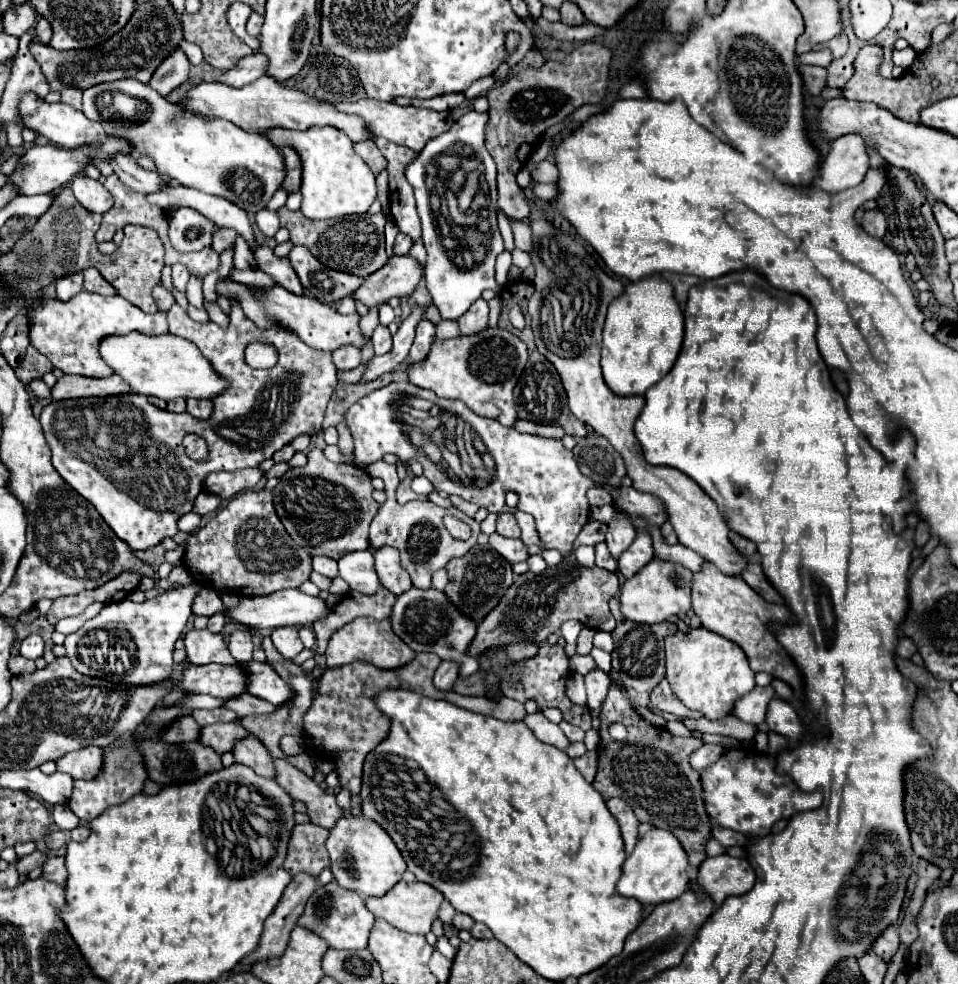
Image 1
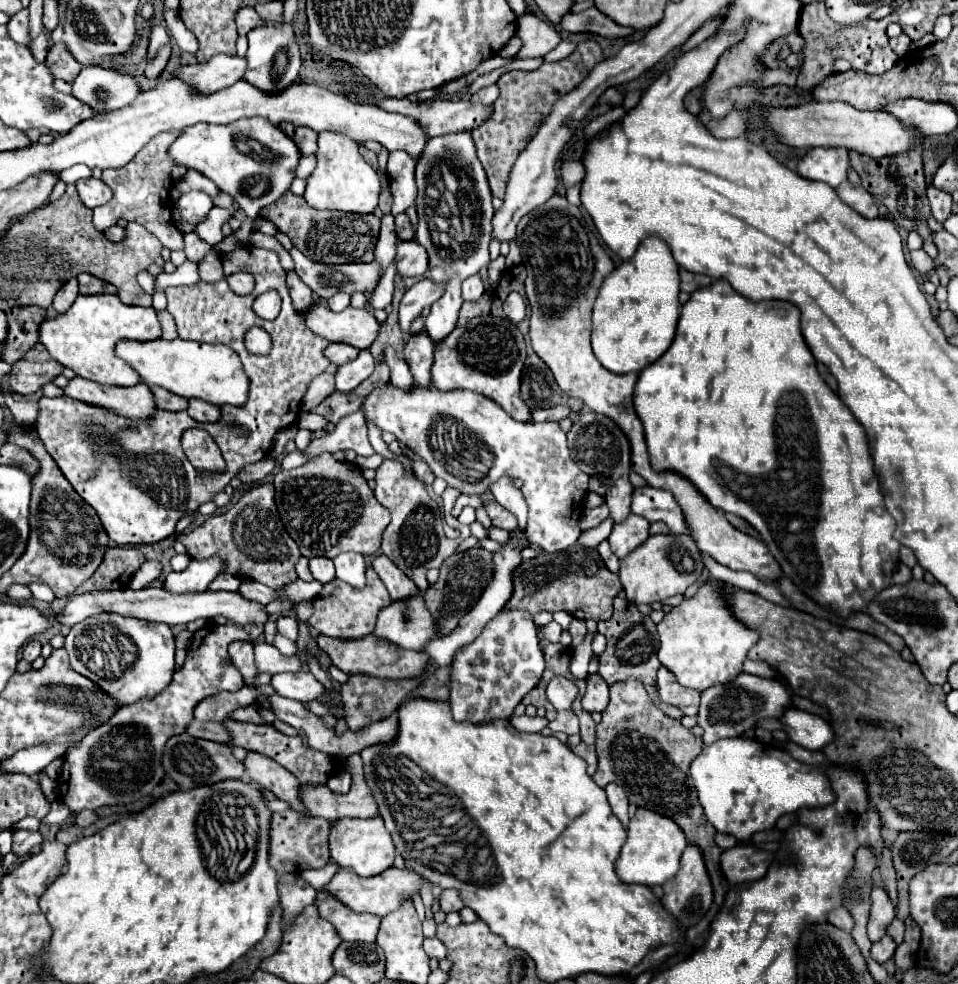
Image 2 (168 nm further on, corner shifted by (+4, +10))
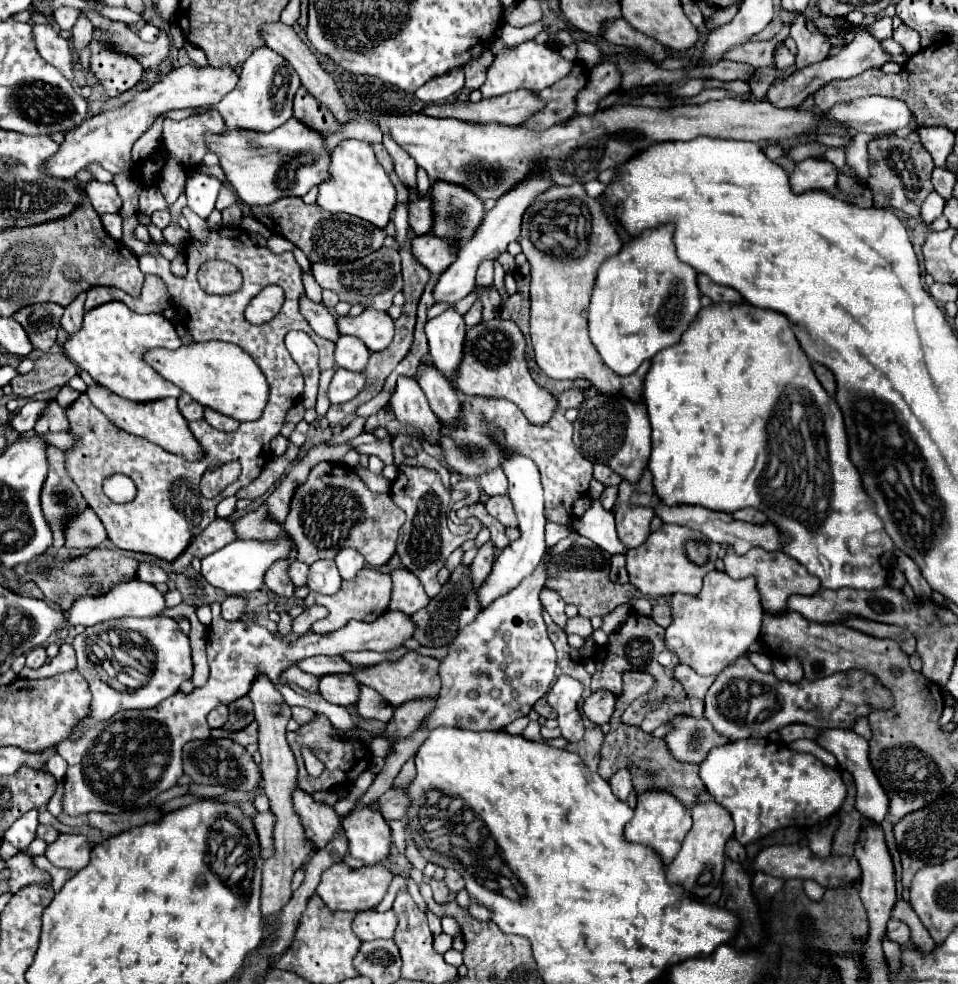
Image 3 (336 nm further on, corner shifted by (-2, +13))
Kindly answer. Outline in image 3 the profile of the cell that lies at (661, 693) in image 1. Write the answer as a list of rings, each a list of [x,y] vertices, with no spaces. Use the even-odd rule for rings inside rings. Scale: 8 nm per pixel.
[[[678,664],[676,666],[676,678],[684,684],[684,692],[694,698],[704,698],[716,676],[700,676],[690,666]]]

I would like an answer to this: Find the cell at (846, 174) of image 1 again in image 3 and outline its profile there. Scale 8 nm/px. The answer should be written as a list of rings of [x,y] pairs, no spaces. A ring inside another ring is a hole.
[[[806,158],[790,174],[790,188],[794,194],[802,194],[808,190],[830,192],[836,186],[836,180],[838,180],[838,170],[834,164],[826,160]]]

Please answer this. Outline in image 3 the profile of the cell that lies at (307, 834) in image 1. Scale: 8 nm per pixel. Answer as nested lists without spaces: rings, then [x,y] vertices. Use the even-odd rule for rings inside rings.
[[[264,812],[264,814],[256,814],[252,818],[258,840],[260,840],[260,850],[262,850],[262,858],[266,860],[270,854],[274,854],[274,840],[272,840],[272,828],[274,828],[274,814],[272,812]]]

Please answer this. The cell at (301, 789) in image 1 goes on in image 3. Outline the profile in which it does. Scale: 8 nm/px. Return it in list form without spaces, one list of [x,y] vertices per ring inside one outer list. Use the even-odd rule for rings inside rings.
[[[398,788],[388,790],[380,798],[380,808],[386,820],[406,820],[408,808],[410,808],[410,798],[406,792],[400,792]]]

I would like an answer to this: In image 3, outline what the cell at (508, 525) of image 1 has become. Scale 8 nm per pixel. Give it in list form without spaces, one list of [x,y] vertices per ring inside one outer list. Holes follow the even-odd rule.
[[[506,494],[492,496],[486,502],[486,510],[488,510],[490,516],[494,516],[496,520],[500,520],[504,526],[518,526],[518,518],[514,516],[514,508],[512,508],[510,498]]]

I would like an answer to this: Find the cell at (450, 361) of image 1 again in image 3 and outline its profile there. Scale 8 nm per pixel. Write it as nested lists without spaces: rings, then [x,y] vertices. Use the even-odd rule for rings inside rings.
[[[494,318],[488,324],[482,322],[478,326],[468,328],[466,348],[462,368],[458,370],[456,388],[466,396],[486,396],[486,398],[506,398],[514,402],[532,424],[546,424],[558,408],[558,400],[544,388],[540,388],[530,372],[526,370],[524,360],[524,336],[520,328],[502,318]]]

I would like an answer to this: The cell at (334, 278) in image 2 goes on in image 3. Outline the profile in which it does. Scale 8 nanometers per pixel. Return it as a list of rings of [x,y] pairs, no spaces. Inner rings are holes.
[[[382,246],[374,254],[354,260],[350,264],[312,264],[312,276],[322,288],[330,288],[338,294],[342,302],[348,302],[350,306],[362,304],[366,308],[382,310],[386,312],[392,306],[392,298],[396,292],[402,292],[402,274],[400,274],[400,254],[396,248]]]

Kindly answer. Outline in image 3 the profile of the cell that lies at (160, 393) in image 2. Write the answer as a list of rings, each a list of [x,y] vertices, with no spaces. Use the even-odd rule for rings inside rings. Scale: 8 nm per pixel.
[[[182,394],[180,398],[178,398],[178,408],[180,408],[180,412],[182,412],[182,416],[190,422],[190,420],[200,420],[200,418],[204,418],[202,414],[204,414],[204,408],[196,402],[196,400],[192,400],[188,394]]]

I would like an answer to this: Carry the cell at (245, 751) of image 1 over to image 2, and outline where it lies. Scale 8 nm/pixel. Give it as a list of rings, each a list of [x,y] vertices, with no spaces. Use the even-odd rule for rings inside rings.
[[[254,751],[246,753],[244,769],[246,769],[246,775],[252,783],[276,793],[276,797],[288,801],[292,805],[292,809],[304,811],[304,807],[298,799],[300,781],[288,769],[284,769],[282,765],[278,765],[270,757],[264,757]]]

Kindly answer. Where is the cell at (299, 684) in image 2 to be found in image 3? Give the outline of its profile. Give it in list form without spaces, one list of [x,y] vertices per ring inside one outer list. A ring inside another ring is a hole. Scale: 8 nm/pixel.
[[[352,674],[350,676],[322,676],[318,692],[330,704],[352,706],[360,698],[360,682]]]

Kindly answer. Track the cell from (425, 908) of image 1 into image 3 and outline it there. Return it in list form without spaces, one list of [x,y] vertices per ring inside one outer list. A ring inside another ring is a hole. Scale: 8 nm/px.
[[[336,862],[330,868],[322,872],[320,884],[316,888],[316,894],[322,898],[322,902],[330,910],[346,910],[346,912],[358,912],[358,910],[372,910],[382,896],[386,894],[386,888],[394,876],[382,868],[382,866],[366,866],[366,868],[350,868],[344,862]]]

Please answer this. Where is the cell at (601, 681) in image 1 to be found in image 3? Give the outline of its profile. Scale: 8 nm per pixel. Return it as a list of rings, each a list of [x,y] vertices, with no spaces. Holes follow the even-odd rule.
[[[594,692],[590,698],[584,700],[582,708],[584,708],[584,714],[588,720],[602,726],[610,720],[610,716],[614,712],[614,702],[616,702],[616,698],[610,696],[610,692]]]

